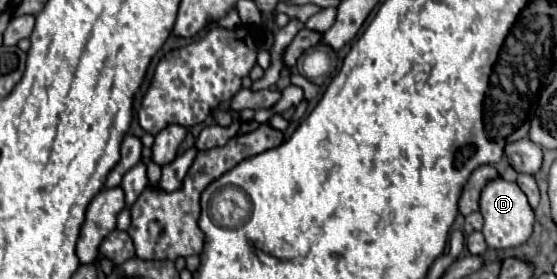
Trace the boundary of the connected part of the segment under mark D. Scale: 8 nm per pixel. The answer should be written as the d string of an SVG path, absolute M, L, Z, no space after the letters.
M494 179L490 181L480 197L480 213L484 217L484 227L482 235L486 239L486 245L490 249L508 249L508 247L520 247L524 245L530 235L532 235L532 225L534 225L534 211L526 199L526 195L520 191L516 183L504 181L504 179Z

